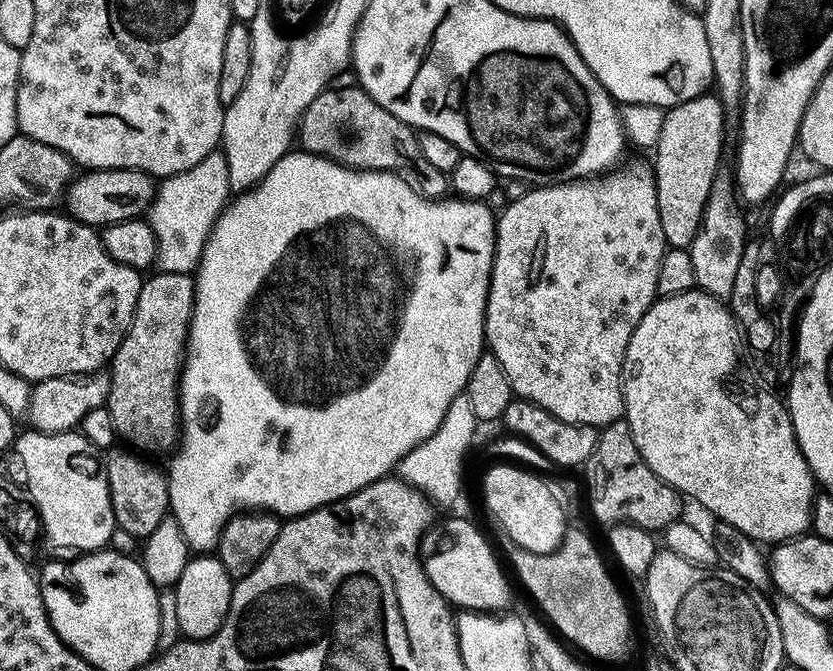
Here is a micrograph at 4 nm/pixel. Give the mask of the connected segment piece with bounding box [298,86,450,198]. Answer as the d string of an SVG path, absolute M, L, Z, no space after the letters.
M332 86L320 92L300 117L298 144L303 151L312 152L315 156L324 156L336 164L343 164L345 168L364 168L367 172L394 172L397 176L402 177L420 196L444 198L449 195L449 173L437 170L426 159L426 154L422 154L417 129L411 128L409 124L398 118L394 118L394 114L390 114L390 110L378 106L378 102L374 102L374 98L370 98L370 94L366 94L363 88L359 86L353 86L353 88L336 87Z

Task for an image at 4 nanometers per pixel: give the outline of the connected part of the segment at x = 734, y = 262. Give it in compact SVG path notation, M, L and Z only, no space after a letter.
M721 170L710 186L710 198L706 198L706 210L694 242L687 249L694 262L694 278L699 291L727 301L734 290L734 277L738 274L738 262L742 262L744 245L744 220L740 217L741 205L731 171Z

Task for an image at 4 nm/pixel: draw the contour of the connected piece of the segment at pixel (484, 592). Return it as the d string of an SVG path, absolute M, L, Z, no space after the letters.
M456 516L441 524L440 521L433 523L420 540L420 555L424 573L430 578L434 590L438 590L449 605L460 610L491 614L509 607L512 592L508 589L508 580L487 538L470 521Z

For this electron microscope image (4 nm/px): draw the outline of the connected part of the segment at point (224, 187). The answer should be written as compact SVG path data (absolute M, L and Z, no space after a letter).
M217 150L202 158L198 166L190 166L190 170L182 170L182 174L166 176L159 181L156 197L152 199L152 207L146 213L148 225L154 230L154 238L158 242L155 267L159 271L192 274L200 267L202 250L206 246L208 235L230 200L228 178L228 163L223 151Z

